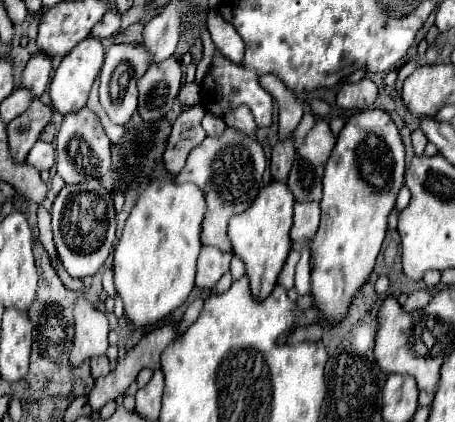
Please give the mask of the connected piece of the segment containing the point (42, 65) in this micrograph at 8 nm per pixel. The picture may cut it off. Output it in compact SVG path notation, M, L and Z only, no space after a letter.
M43 51L31 55L25 71L23 71L23 87L31 89L35 97L41 97L51 77L51 57Z

